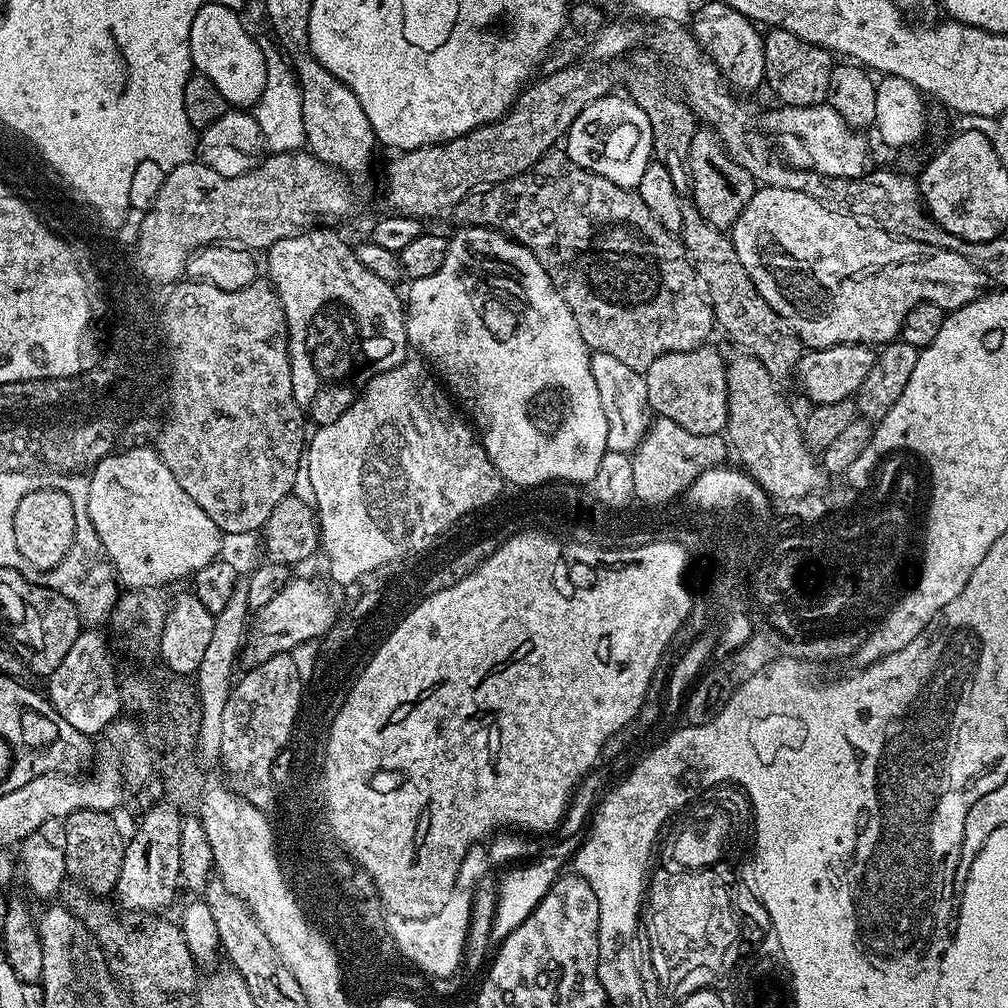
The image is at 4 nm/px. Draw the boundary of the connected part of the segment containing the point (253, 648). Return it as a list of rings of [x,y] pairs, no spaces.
[[[289,579],[286,587],[274,594],[274,598],[270,598],[270,602],[266,602],[266,606],[262,606],[260,611],[255,613],[242,648],[245,665],[251,666],[262,660],[269,660],[288,645],[298,646],[330,630],[330,626],[338,619],[338,613],[331,594],[320,584],[322,583],[319,579]]]

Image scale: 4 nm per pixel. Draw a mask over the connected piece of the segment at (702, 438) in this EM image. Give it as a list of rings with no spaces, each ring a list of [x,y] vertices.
[[[661,416],[653,419],[642,442],[631,453],[636,500],[649,506],[664,506],[683,494],[700,474],[725,463],[730,448],[723,435],[690,434],[678,422]]]

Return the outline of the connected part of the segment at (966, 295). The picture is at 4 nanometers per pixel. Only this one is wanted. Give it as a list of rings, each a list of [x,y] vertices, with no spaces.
[[[757,187],[750,202],[746,202],[746,210],[742,210],[742,214],[738,214],[738,218],[732,223],[730,235],[734,250],[738,250],[738,259],[742,262],[742,266],[746,266],[746,274],[750,274],[750,282],[754,282],[758,294],[762,294],[764,301],[795,330],[801,345],[808,350],[833,348],[835,344],[883,346],[899,337],[902,322],[906,318],[906,314],[910,314],[910,310],[914,310],[914,306],[918,306],[922,302],[934,302],[934,306],[942,306],[945,310],[961,308],[969,304],[971,300],[975,300],[986,288],[984,273],[973,266],[962,254],[949,248],[939,248],[922,242],[904,240],[900,236],[891,236],[883,228],[875,227],[868,222],[861,222],[857,217],[839,211],[820,200],[810,198],[798,190]]]

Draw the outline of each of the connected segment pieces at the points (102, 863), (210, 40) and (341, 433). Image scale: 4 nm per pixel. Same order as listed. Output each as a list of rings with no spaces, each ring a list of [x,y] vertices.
[[[78,810],[74,814],[65,816],[62,821],[64,827],[62,847],[66,873],[96,896],[107,897],[115,893],[118,874],[122,870],[126,836],[125,833],[120,833],[114,817],[112,812]]]
[[[210,2],[194,14],[194,22],[190,22],[190,54],[192,55],[193,69],[201,76],[208,76],[214,86],[218,86],[222,98],[236,110],[251,109],[262,98],[262,90],[266,86],[266,62],[261,41],[256,41],[248,33],[246,25],[240,21],[241,13],[227,3],[216,4]]]
[[[405,358],[398,366],[394,366],[385,372],[377,372],[371,380],[363,385],[356,401],[337,420],[329,424],[319,425],[315,429],[316,433],[313,436],[311,433],[310,439],[307,441],[306,457],[309,462],[311,485],[314,486],[317,499],[314,511],[320,525],[322,553],[329,559],[327,575],[336,584],[355,585],[364,574],[377,569],[379,565],[385,562],[394,562],[395,558],[399,556],[423,553],[428,548],[426,547],[427,544],[435,536],[443,537],[449,531],[444,527],[444,524],[448,526],[449,520],[457,520],[457,516],[461,512],[467,512],[469,508],[484,504],[485,501],[492,499],[497,490],[503,492],[506,487],[505,481],[497,480],[496,474],[492,468],[489,468],[490,458],[486,454],[483,444],[480,443],[477,433],[470,427],[469,421],[458,411],[457,405],[450,399],[449,393],[442,387],[441,381],[433,375],[429,365],[423,359],[412,359]]]

